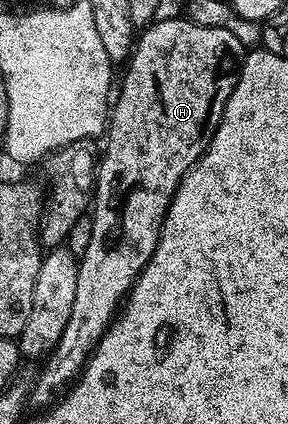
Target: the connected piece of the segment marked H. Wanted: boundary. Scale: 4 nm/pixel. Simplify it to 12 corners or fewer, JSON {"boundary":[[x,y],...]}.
{"boundary":[[160,18],[97,162],[89,248],[29,390],[82,375],[206,152],[245,47]]}

